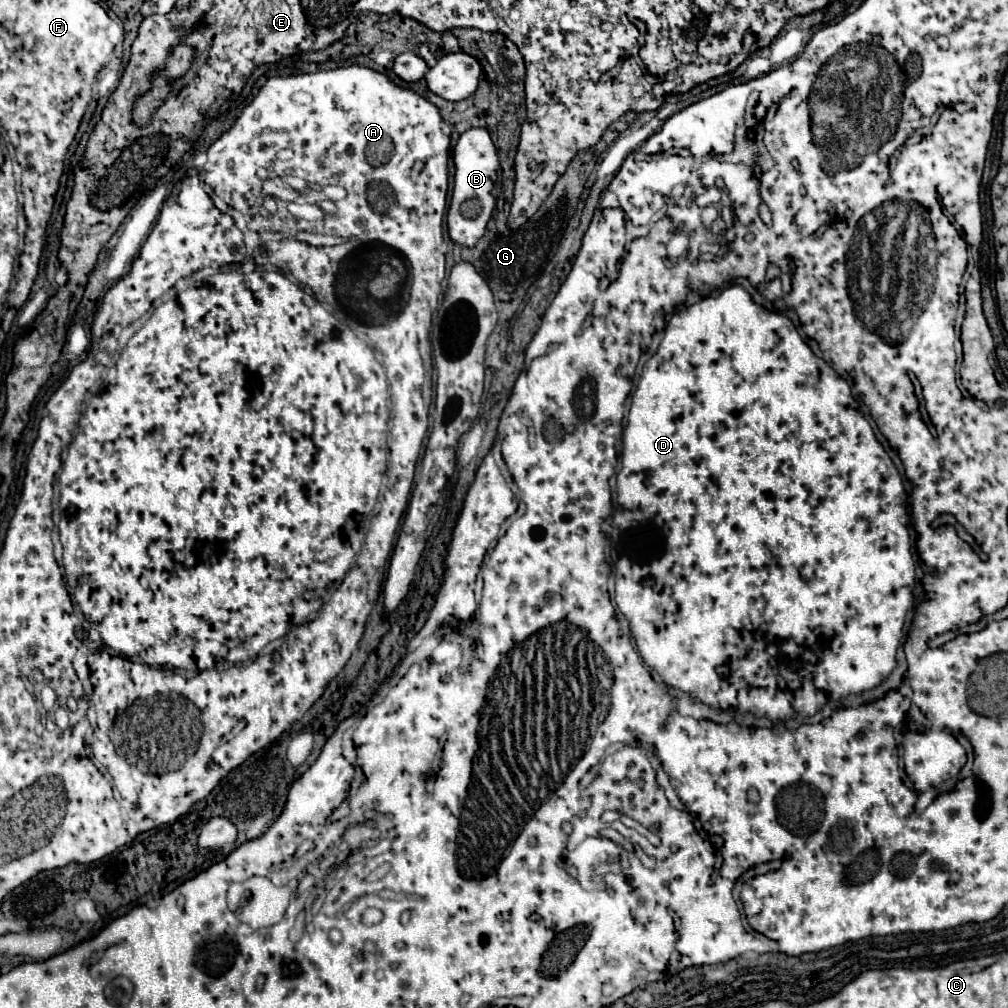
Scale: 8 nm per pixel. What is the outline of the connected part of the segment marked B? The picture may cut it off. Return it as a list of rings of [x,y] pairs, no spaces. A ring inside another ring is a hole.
[[[487,128],[465,130],[453,148],[453,160],[455,160],[455,186],[449,212],[446,214],[447,230],[453,242],[473,246],[485,232],[485,226],[493,214],[495,200],[501,188],[499,156]]]

